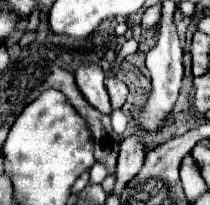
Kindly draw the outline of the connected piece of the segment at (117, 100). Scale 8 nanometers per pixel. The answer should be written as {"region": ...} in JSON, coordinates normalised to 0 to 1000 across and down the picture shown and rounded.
{"region":[[[519,376],[500,395],[500,424],[510,424],[519,473],[529,473],[529,522],[538,532],[576,532],[586,502],[595,502],[595,483],[605,483],[605,454],[614,454],[605,415],[586,395],[567,395],[557,376]]]}

